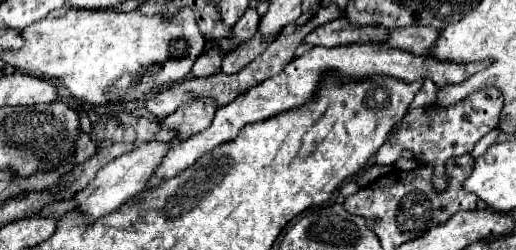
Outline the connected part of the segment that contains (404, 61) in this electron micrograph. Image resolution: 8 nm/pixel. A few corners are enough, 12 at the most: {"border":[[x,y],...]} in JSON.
{"border":[[386,42],[316,46],[220,106],[176,144],[148,188],[252,122],[314,98],[324,74],[460,84],[486,62],[444,62]]}

